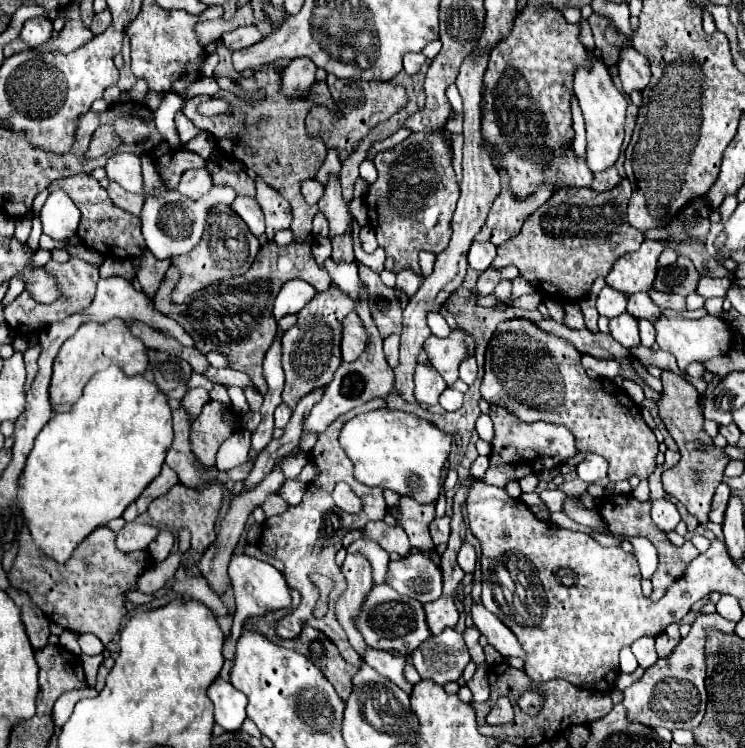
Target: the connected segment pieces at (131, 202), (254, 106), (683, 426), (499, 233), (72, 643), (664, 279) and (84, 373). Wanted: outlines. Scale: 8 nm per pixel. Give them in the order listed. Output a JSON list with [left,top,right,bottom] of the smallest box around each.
[[107,182,145,216],[183,66,335,238],[657,370,729,522],[475,170,555,246],[59,630,81,654],[653,256,699,296],[49,320,147,404]]

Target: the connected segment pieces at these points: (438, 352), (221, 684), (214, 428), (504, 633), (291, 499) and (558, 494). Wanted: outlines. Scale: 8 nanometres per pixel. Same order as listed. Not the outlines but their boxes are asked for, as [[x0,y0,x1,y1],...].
[[427,328,475,384],[207,678,247,732],[191,400,233,466],[471,602,523,656],[280,479,306,505],[539,490,566,512]]

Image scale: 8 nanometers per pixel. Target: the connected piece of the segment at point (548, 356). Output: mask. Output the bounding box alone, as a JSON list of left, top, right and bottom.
[481,318,659,496]

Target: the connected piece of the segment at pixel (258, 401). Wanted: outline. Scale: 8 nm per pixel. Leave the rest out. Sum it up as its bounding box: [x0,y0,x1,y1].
[245,388,263,412]

